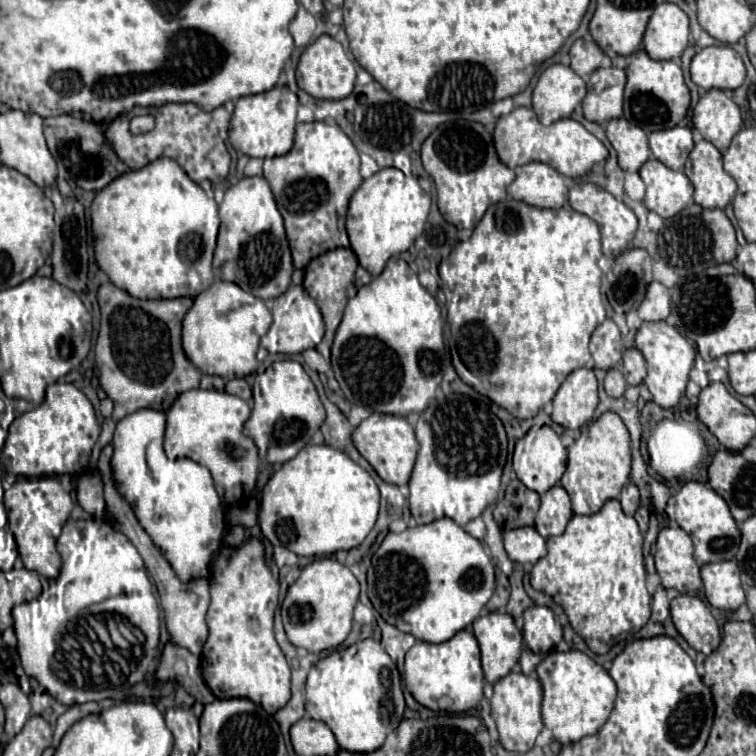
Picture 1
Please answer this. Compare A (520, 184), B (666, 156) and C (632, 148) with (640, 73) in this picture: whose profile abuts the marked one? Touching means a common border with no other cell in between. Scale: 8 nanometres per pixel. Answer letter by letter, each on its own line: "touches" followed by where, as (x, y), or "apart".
A: apart
B: touches (666, 128)
C: touches (635, 125)

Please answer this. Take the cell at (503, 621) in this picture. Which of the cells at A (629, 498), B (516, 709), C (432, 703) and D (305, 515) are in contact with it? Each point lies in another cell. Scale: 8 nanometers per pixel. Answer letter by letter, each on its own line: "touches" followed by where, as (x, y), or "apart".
A: apart
B: touches (504, 676)
C: touches (480, 654)
D: apart

